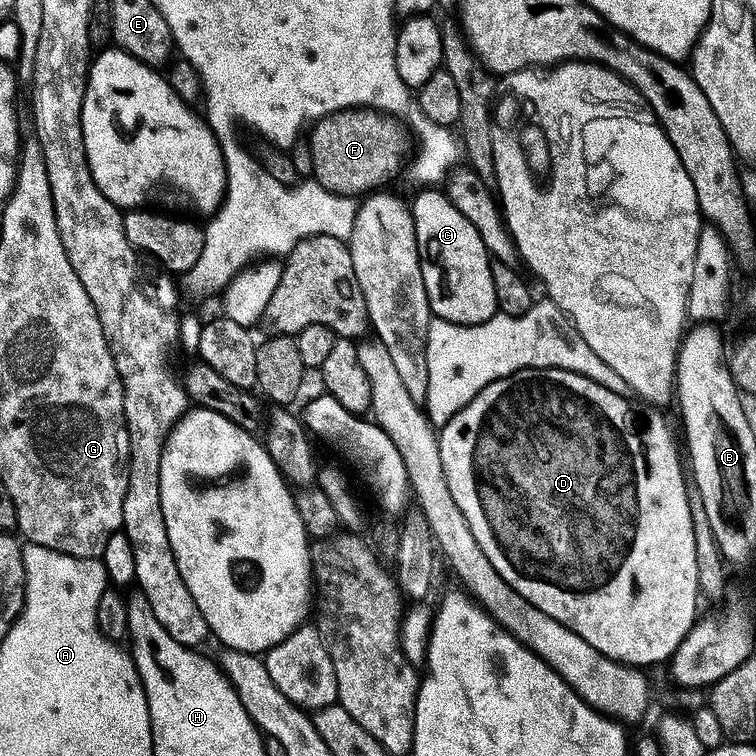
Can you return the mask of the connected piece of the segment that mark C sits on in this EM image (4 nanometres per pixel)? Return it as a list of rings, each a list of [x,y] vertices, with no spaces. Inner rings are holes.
[[[424,190],[416,201],[412,200],[410,207],[417,228],[418,250],[421,256],[421,270],[425,278],[426,292],[435,319],[445,320],[451,324],[462,326],[478,326],[486,323],[497,315],[496,295],[494,294],[494,274],[492,273],[492,257],[482,243],[482,237],[474,225],[463,216],[459,210],[454,210],[454,202],[440,190]]]

